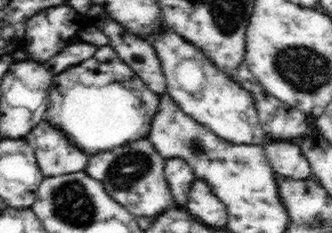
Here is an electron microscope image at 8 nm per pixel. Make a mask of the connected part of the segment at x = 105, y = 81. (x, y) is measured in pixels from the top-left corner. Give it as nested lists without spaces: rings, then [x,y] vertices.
[[[108,44],[97,47],[92,58],[53,76],[44,119],[58,127],[74,146],[91,156],[146,138],[154,114],[160,110],[161,98],[158,96]]]

